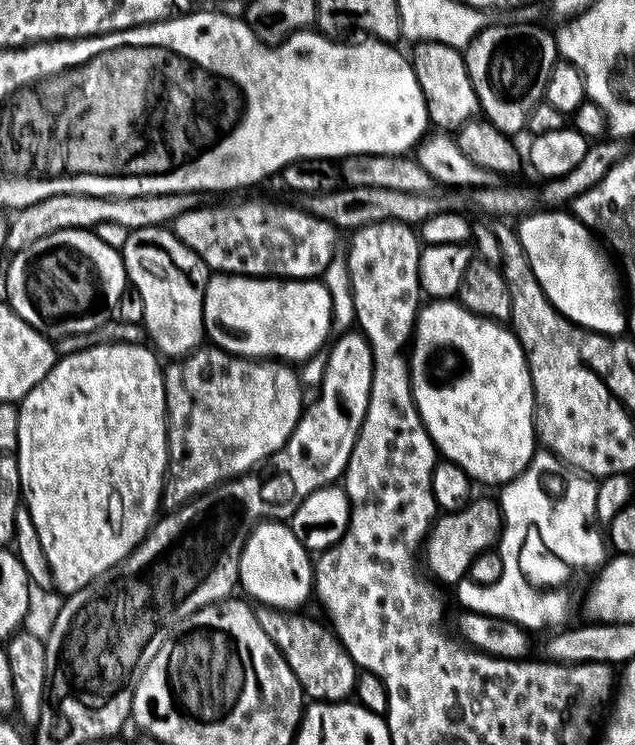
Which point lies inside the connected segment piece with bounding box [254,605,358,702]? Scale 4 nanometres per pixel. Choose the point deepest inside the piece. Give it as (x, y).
(314, 654)

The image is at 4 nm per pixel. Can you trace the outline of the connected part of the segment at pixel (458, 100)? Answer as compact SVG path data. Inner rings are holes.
M430 40L417 43L413 48L416 49L410 52L410 59L424 87L424 94L428 97L433 119L437 119L444 130L456 130L468 124L477 115L478 97L464 61L464 52Z

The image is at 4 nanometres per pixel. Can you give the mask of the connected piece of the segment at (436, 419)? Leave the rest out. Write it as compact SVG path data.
M436 298L431 302L433 304L425 303L421 307L416 318L414 339L410 344L410 389L413 402L415 402L417 410L420 412L425 431L428 432L428 436L436 445L439 455L445 461L457 464L462 471L467 472L472 477L473 481L485 480L488 484L503 486L509 480L515 480L528 467L532 456L538 451L537 427L534 415L534 409L537 407L536 394L532 390L532 374L528 358L524 355L524 347L520 344L516 333L505 327L503 323L478 316L455 299Z

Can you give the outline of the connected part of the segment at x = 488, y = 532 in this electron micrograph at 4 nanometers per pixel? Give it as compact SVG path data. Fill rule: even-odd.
M473 499L461 512L449 512L441 515L432 525L431 532L426 539L429 570L442 583L455 586L469 575L476 558L493 547L501 528L500 506L495 499Z

